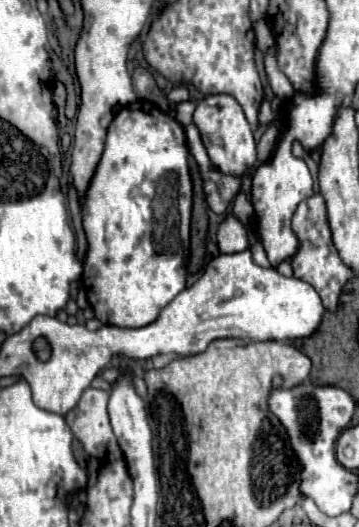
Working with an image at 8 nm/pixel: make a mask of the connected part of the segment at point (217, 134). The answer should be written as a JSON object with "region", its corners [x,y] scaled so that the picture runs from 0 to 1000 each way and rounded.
{"region":[[[638,178],[571,182],[549,197],[538,231],[549,235],[549,243],[560,250],[560,262],[577,281],[577,292],[588,300],[588,311],[604,315],[621,330],[671,334],[716,307],[705,250],[694,243],[694,231],[688,231],[677,209],[671,209],[671,197],[649,182],[638,182]]]}

